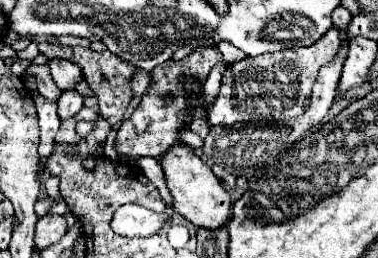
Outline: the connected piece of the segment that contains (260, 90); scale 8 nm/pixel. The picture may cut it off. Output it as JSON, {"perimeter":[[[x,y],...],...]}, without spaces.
{"perimeter":[[[331,26],[319,42],[305,48],[291,48],[283,52],[271,52],[255,58],[243,58],[241,62],[229,64],[223,72],[221,92],[215,104],[207,110],[207,120],[211,126],[215,124],[235,124],[235,122],[251,122],[253,118],[267,116],[267,102],[281,102],[281,118],[295,118],[307,112],[311,104],[311,88],[317,80],[319,68],[335,60],[341,50],[341,30]]]}

